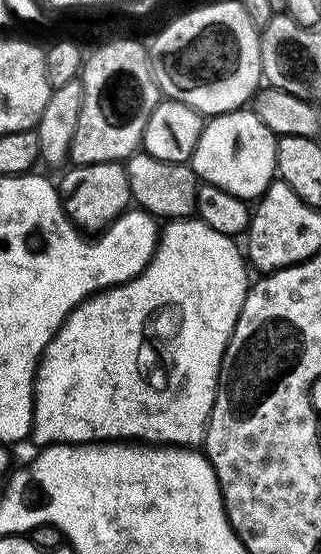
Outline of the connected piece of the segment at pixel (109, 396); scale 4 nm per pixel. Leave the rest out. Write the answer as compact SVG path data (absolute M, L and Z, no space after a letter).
M189 217L186 219L173 219L163 224L162 230L159 232L156 240L156 251L152 255L152 260L144 267L141 275L135 275L129 283L119 283L117 287L108 287L104 291L98 291L94 295L88 296L78 304L72 312L64 318L64 323L57 329L56 336L46 345L43 355L40 356L40 364L36 366L36 378L32 385L32 430L30 432L31 442L36 442L37 448L50 447L53 443L103 443L105 441L147 441L152 445L171 445L174 447L186 447L196 449L203 444L206 437L206 429L210 421L210 413L212 406L216 400L216 382L220 379L220 366L222 365L222 357L224 350L228 344L228 339L232 335L234 325L238 321L238 313L242 309L242 305L248 296L248 288L250 286L250 278L248 279L249 264L246 262L245 256L242 254L240 247L235 238L230 235L218 233L215 229L210 229L210 225L206 225L201 219Z

